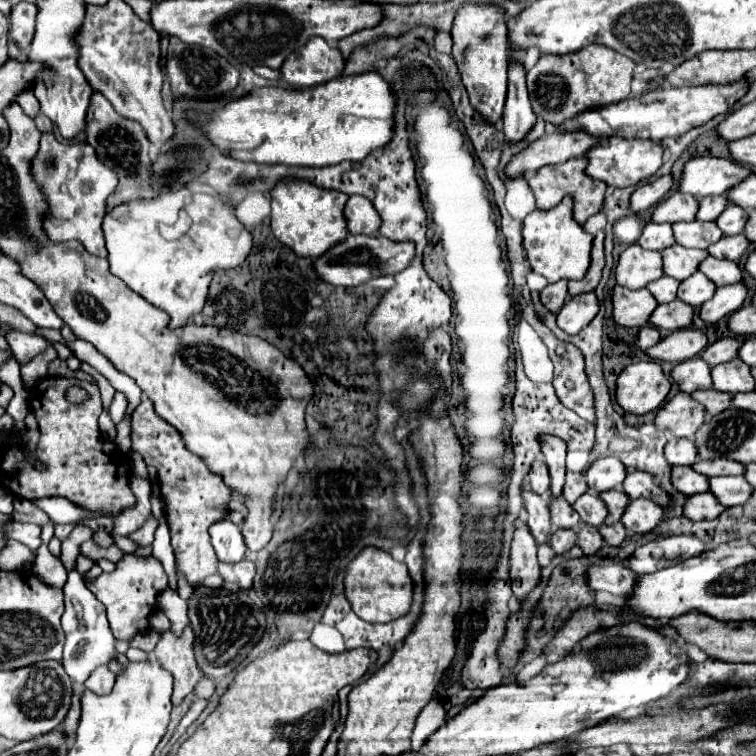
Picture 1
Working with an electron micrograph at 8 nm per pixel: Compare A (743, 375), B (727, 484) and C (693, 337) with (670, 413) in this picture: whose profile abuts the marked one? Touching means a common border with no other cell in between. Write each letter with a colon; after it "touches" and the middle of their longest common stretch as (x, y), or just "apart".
A: apart
B: apart
C: apart

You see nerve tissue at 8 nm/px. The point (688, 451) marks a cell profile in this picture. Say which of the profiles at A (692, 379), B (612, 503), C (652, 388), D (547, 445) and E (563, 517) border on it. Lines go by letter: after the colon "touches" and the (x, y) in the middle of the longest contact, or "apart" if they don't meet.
A: apart
B: apart
C: apart
D: apart
E: apart

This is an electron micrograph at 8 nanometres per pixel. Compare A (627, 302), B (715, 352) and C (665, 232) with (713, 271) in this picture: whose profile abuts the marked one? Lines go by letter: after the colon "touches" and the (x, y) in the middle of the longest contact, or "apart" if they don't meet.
A: apart
B: apart
C: apart

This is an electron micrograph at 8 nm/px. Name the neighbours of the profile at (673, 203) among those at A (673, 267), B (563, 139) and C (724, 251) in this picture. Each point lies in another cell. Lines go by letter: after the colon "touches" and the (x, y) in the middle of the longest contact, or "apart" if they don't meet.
A: apart
B: apart
C: apart

